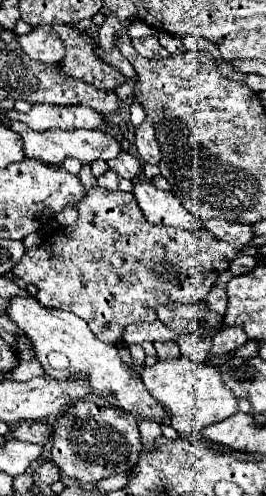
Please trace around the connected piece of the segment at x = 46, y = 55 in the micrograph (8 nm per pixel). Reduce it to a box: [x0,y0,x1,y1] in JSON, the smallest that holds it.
[17,25,65,65]

